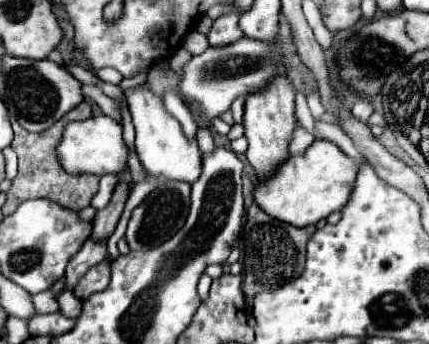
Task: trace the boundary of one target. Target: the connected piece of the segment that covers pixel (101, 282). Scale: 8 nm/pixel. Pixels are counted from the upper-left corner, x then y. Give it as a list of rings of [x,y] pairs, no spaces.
[[[102,261],[100,265],[92,267],[82,279],[80,283],[76,285],[74,289],[74,295],[78,299],[86,299],[88,295],[96,293],[96,291],[104,291],[110,283],[110,263],[108,261]]]

